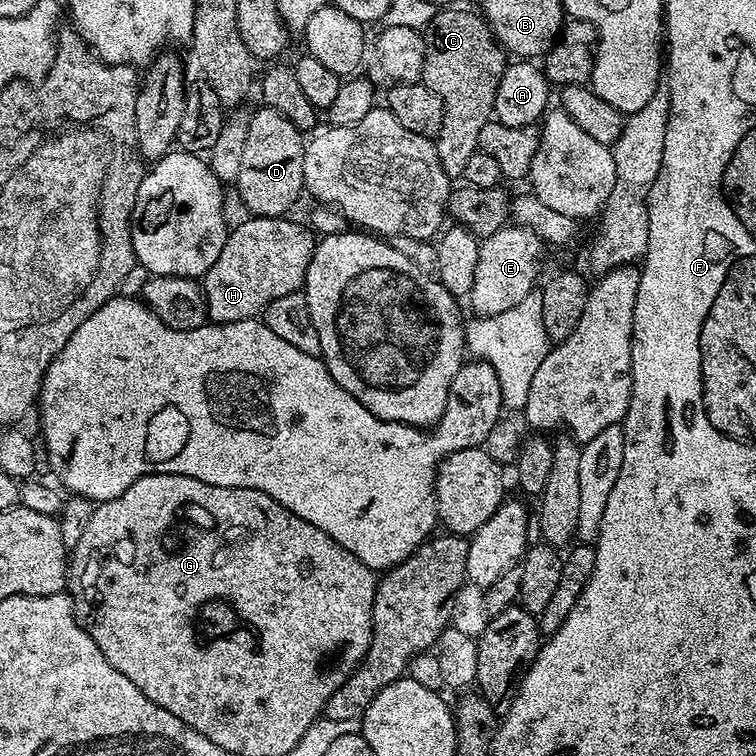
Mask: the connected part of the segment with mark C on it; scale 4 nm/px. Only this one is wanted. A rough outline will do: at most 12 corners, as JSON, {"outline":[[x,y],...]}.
{"outline":[[441,7],[422,82],[444,103],[442,170],[463,177],[506,53],[483,15]]}

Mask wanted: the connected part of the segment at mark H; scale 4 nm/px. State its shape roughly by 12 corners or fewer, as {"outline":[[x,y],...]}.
{"outline":[[284,216],[233,227],[202,277],[208,320],[301,291],[317,241]]}

